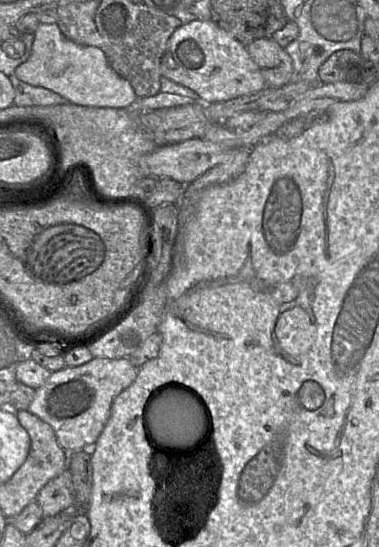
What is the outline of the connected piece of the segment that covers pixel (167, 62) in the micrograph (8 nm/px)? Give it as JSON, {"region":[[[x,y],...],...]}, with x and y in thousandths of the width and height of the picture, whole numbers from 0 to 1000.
{"region":[[[517,35],[454,60],[425,106],[422,135],[504,163],[538,188],[594,186],[704,159],[649,84],[557,37]]]}

